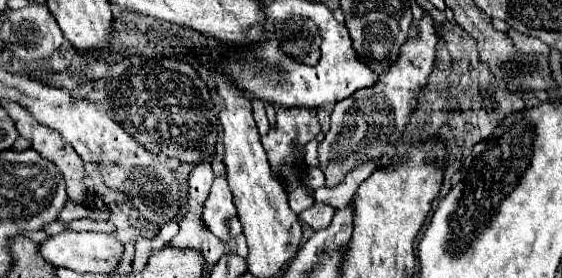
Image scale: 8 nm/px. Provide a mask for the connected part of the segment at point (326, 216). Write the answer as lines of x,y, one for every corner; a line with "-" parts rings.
314,203
310,209
300,213
300,219
306,225
310,225
314,231
318,231
318,229
324,229
324,227
330,225
334,213
336,213
336,209
328,203

